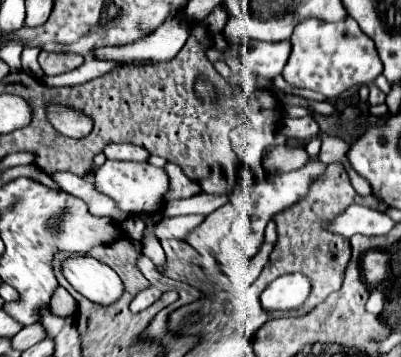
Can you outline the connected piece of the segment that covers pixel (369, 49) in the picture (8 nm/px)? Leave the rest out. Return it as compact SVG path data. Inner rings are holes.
M352 17L340 23L306 19L294 29L290 41L292 55L282 71L282 77L294 87L320 91L334 97L350 89L352 85L370 85L382 73L382 63L378 59L374 41L366 33L362 33L362 29Z

